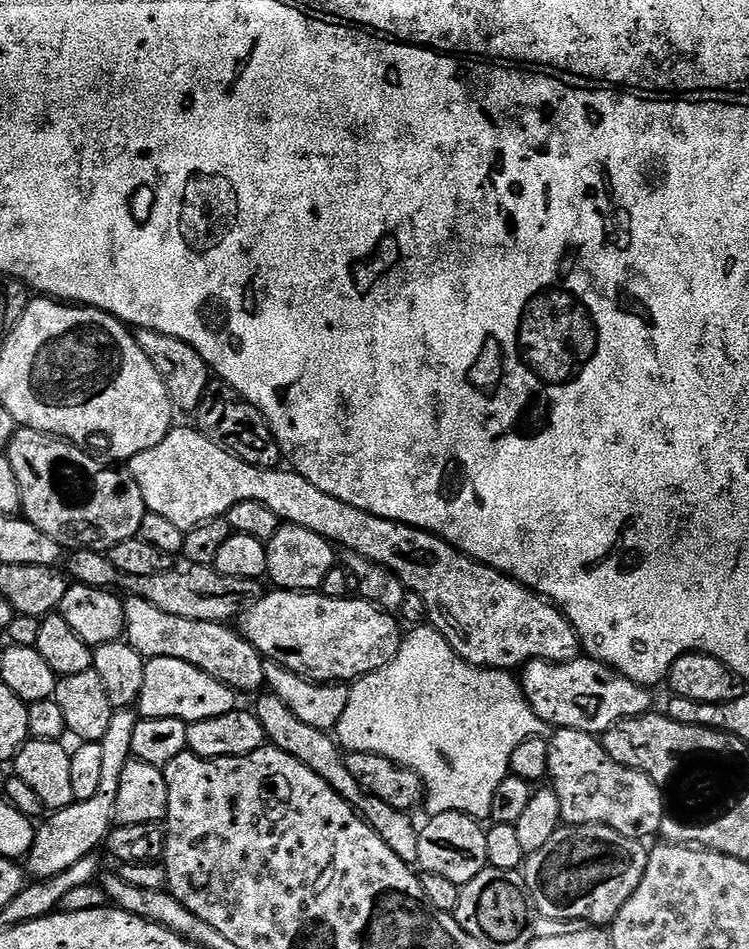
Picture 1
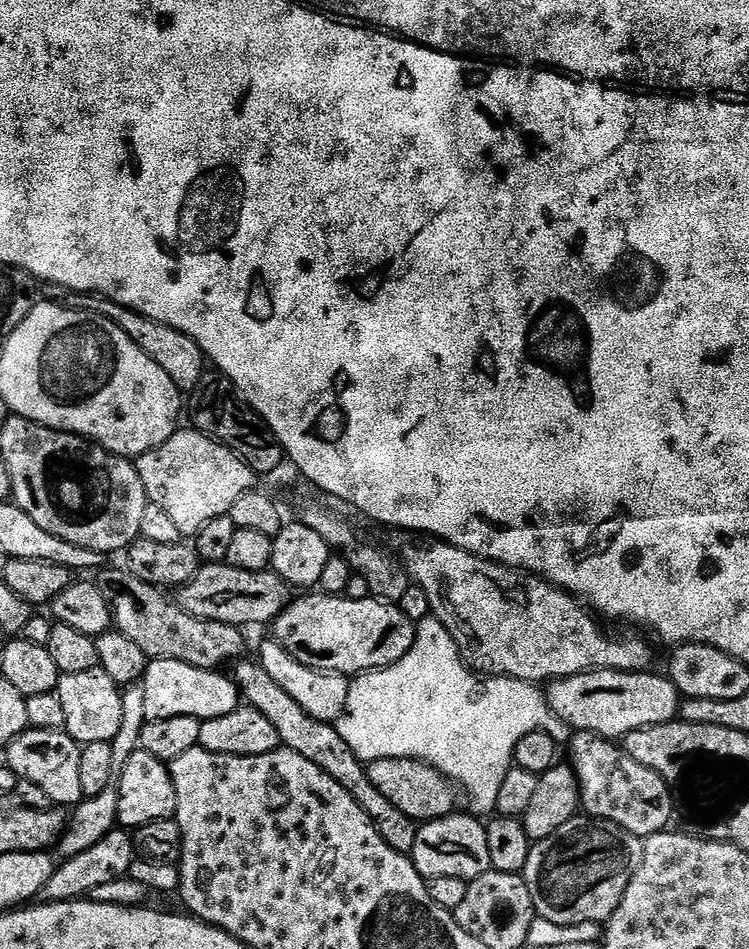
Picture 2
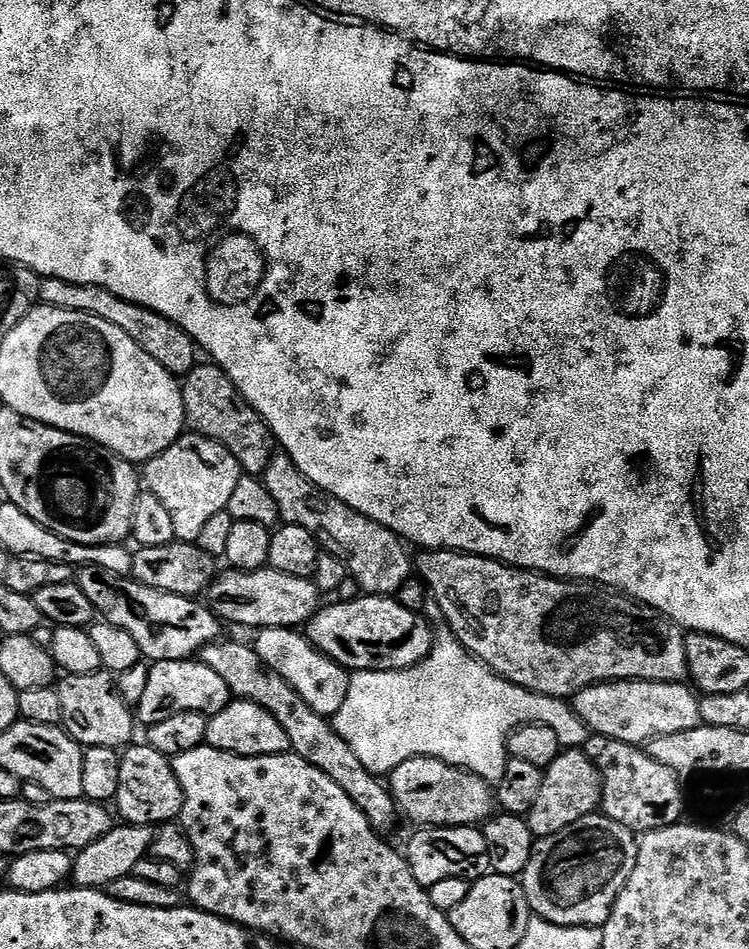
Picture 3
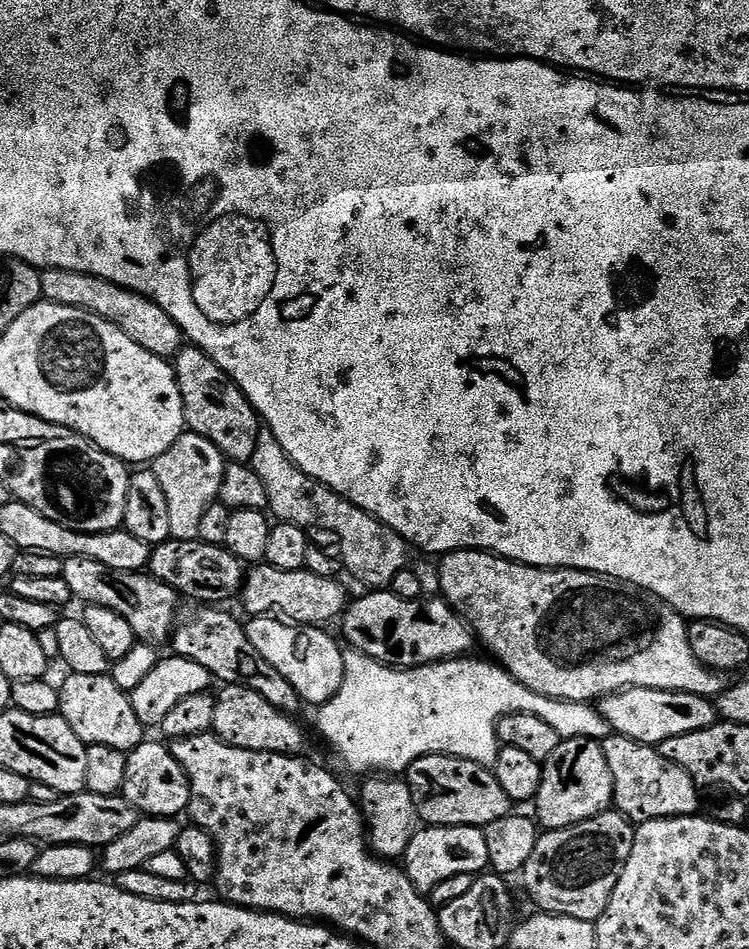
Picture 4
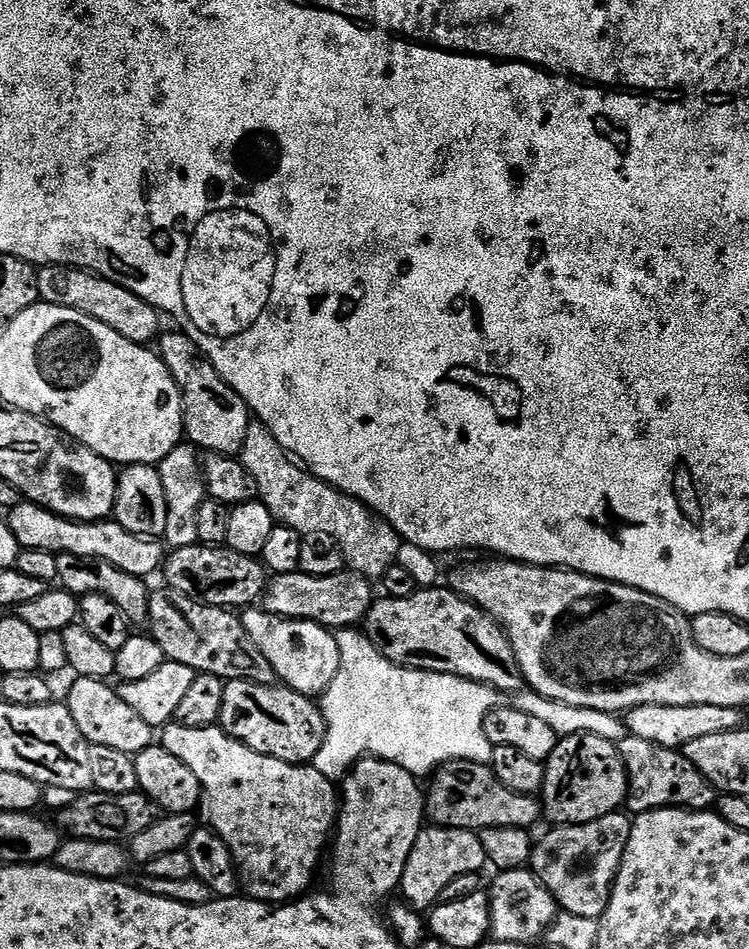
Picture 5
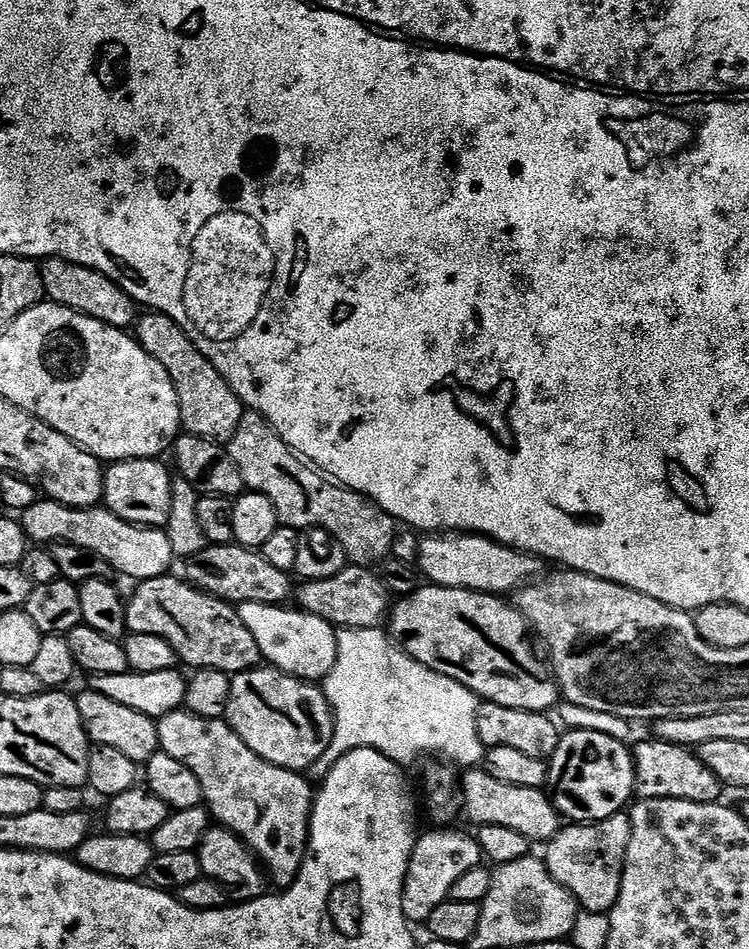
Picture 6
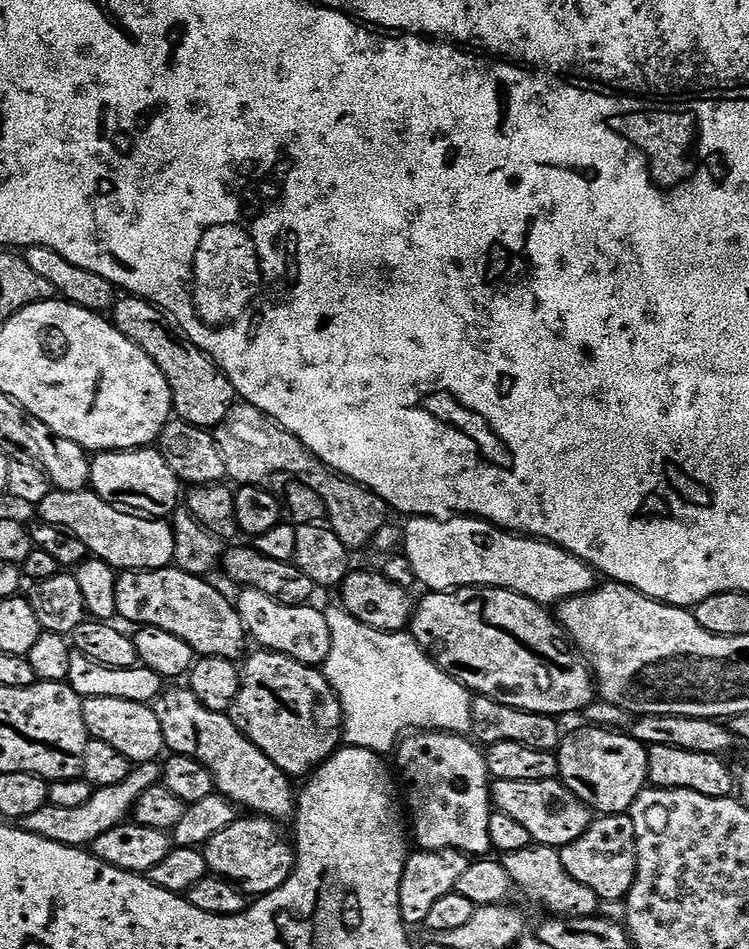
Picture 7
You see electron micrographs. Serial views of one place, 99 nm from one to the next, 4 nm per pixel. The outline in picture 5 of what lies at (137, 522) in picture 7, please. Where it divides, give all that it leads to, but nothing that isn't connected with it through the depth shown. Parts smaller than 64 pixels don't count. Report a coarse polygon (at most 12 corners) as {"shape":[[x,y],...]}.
{"shape":[[22,502],[6,519],[21,549],[78,554],[131,576],[166,548],[111,519],[68,520]]}

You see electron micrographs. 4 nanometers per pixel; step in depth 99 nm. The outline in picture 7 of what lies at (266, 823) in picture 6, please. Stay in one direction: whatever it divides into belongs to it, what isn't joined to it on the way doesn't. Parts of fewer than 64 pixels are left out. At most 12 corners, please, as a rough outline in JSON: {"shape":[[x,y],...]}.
{"shape":[[191,688],[154,701],[165,749],[237,809],[291,821],[293,781]]}

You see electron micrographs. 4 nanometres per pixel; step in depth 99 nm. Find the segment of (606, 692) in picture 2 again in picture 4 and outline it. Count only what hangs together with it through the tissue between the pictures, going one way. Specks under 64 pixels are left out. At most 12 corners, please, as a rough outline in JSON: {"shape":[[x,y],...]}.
{"shape":[[625,688],[599,701],[615,735],[659,746],[718,720],[707,696]]}

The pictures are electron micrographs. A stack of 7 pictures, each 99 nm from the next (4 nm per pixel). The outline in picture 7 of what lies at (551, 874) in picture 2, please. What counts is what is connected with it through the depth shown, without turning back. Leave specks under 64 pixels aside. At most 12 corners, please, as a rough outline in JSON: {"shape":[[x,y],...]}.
{"shape":[[628,812],[597,815],[559,849],[566,874],[600,901],[623,901],[636,877]]}

